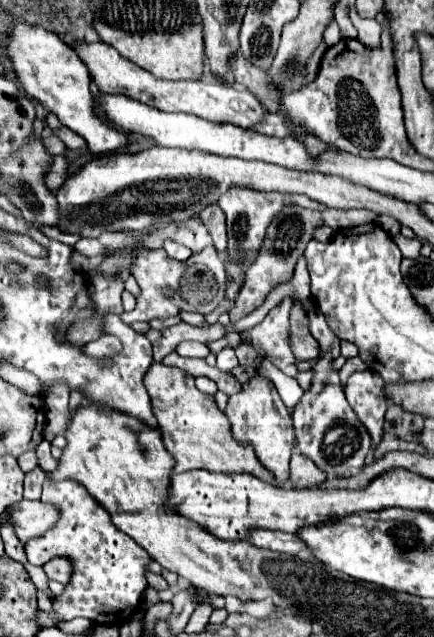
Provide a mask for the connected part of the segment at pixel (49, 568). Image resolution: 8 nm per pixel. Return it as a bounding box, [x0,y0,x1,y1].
[44,557,72,585]

